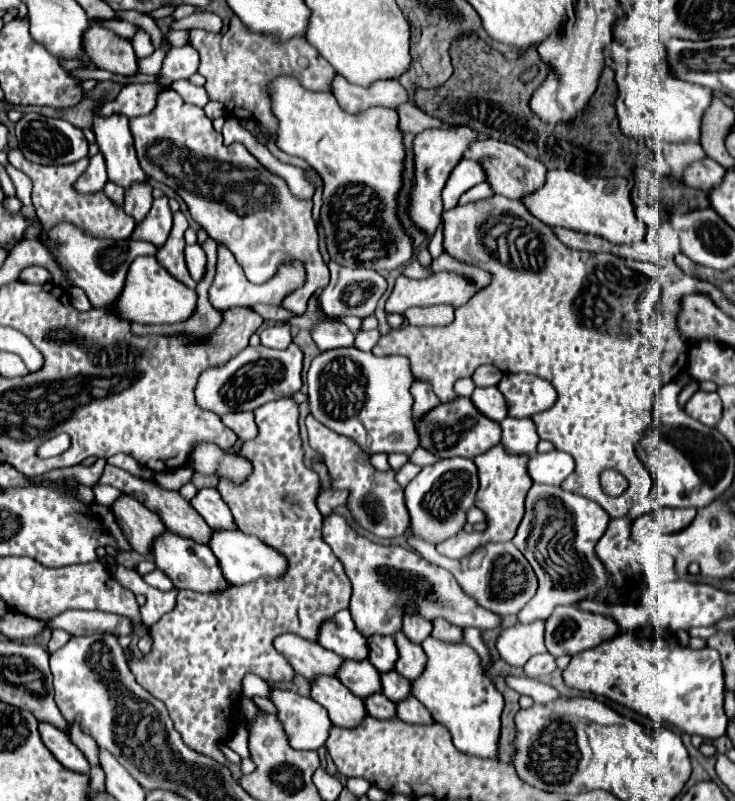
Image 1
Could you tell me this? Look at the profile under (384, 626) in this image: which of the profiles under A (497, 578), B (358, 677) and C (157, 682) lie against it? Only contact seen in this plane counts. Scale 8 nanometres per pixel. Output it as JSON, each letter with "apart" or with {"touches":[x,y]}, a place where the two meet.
{"A":{"touches":[467,593]},"B":"apart","C":{"touches":[339,560]}}

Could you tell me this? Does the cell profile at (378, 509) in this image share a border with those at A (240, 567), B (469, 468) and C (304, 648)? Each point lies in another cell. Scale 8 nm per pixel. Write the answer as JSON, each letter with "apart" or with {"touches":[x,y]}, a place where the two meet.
{"A":"apart","B":{"touches":[406,507]},"C":"apart"}

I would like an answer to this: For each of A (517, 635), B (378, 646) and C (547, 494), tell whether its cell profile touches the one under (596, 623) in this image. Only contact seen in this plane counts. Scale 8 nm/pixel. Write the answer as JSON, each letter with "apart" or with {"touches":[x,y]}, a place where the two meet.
{"A":{"touches":[543,636]},"B":"apart","C":{"touches":[560,606]}}

